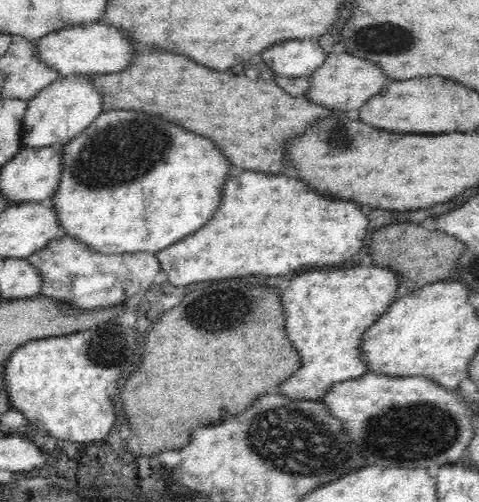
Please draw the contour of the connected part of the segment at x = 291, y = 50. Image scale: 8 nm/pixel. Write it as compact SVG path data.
M297 39L267 49L263 59L271 63L273 71L281 77L311 76L327 59L323 51L313 39Z

